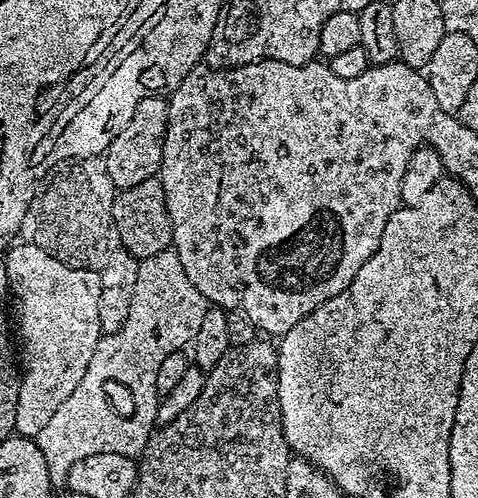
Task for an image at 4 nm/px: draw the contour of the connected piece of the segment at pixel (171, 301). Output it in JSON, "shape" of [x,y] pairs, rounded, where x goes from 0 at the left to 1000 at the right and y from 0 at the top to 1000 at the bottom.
{"shape":[[[356,496],[333,504],[333,512],[310,516],[291,536],[291,568],[282,568],[282,592],[274,600],[274,633],[266,633],[266,649],[249,657],[245,669],[224,669],[199,697],[199,713],[190,713],[190,729],[182,729],[182,753],[174,753],[174,769],[149,785],[149,795],[107,833],[107,849],[90,857],[75,873],[82,906],[90,906],[90,922],[113,952],[134,954],[144,948],[165,922],[182,922],[182,914],[238,910],[293,920],[295,908],[322,867],[328,843],[333,791],[324,773],[333,753],[333,735],[349,713],[385,703],[397,691],[425,651],[425,633],[433,618],[429,596],[391,560],[391,544],[383,544],[383,528],[374,528],[368,500]]]}

